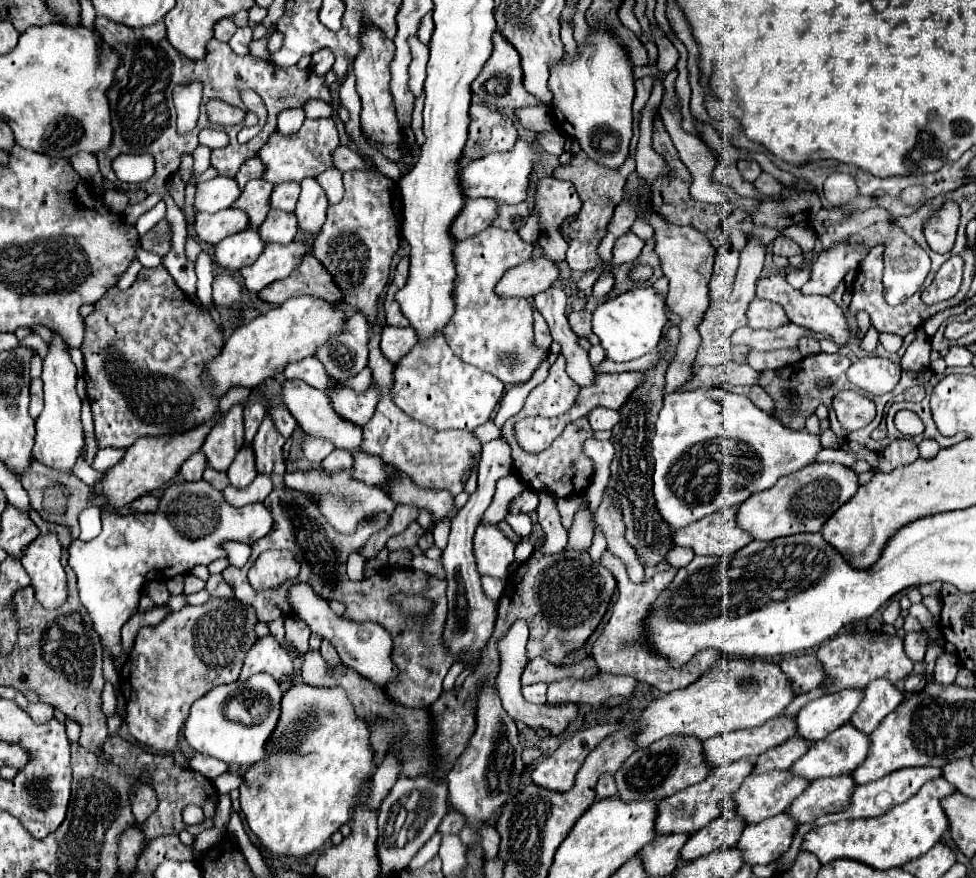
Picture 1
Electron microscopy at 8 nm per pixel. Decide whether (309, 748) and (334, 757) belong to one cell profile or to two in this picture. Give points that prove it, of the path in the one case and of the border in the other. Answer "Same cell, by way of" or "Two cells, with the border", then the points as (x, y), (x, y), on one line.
Same cell, by way of (336, 755)

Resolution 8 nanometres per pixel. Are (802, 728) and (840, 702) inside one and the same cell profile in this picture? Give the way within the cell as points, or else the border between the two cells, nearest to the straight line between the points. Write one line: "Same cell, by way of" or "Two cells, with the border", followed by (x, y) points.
Same cell, by way of (822, 718)

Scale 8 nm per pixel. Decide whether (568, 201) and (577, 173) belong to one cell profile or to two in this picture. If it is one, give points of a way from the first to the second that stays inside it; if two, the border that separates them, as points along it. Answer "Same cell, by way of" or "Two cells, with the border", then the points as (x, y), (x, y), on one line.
Two cells, with the border (552, 176), (556, 179), (571, 181), (581, 199), (581, 209), (578, 211), (578, 214), (570, 215), (561, 226), (562, 237), (569, 245), (566, 260)

